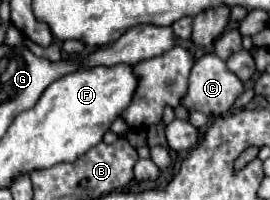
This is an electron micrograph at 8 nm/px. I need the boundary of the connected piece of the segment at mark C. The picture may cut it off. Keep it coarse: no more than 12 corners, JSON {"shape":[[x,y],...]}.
{"shape":[[217,54],[191,68],[183,106],[207,116],[231,110],[243,84]]}

